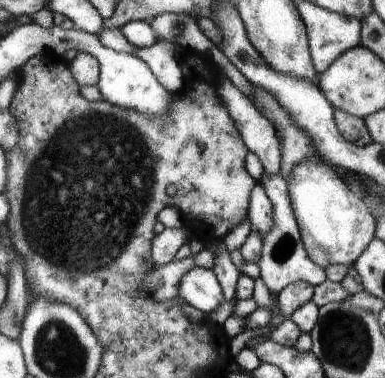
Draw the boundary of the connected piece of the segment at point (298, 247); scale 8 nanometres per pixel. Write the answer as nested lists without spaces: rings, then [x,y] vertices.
[[[278,172],[276,176],[266,178],[266,182],[260,182],[260,184],[264,186],[264,192],[272,202],[272,226],[262,236],[262,252],[260,252],[260,260],[256,262],[258,268],[260,268],[262,282],[274,294],[278,294],[284,286],[294,284],[294,282],[308,282],[312,286],[324,282],[326,280],[324,270],[310,260],[310,256],[304,248],[304,242],[300,238],[300,228],[298,228],[298,222],[296,222],[296,216],[294,216],[294,210],[292,210],[288,184],[286,184],[284,176]]]

